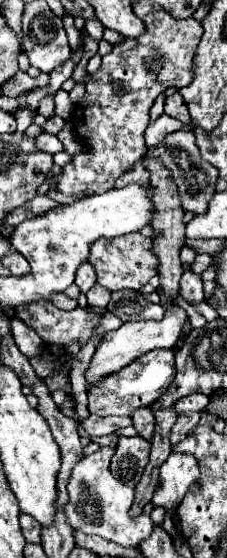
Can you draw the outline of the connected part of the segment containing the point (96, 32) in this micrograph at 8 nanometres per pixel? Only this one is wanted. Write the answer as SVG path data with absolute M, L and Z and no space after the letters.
M93 18L85 22L85 30L94 39L101 40L103 36L104 26L97 18Z

